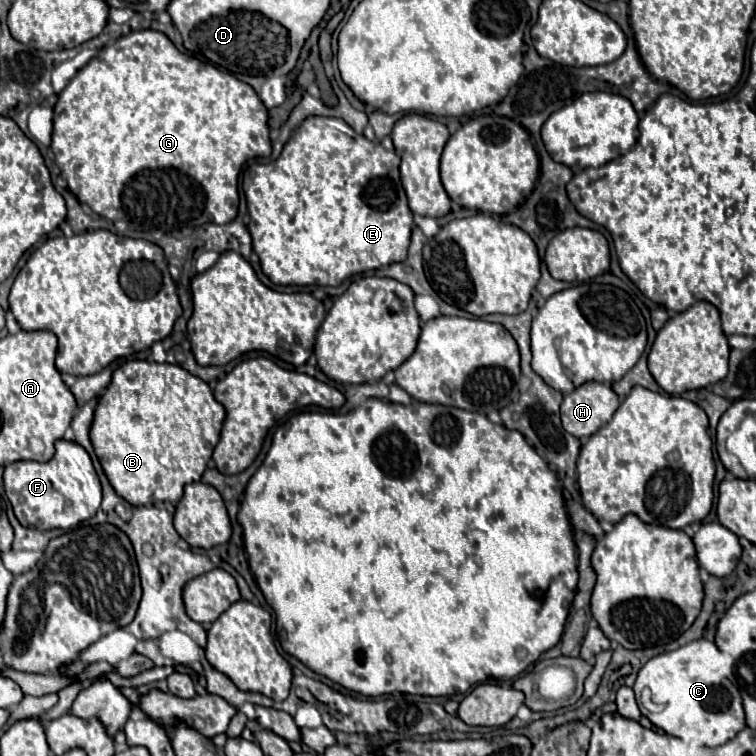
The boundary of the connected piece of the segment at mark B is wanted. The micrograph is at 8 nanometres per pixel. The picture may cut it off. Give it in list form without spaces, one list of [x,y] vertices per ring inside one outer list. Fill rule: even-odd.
[[[128,360],[114,370],[112,382],[98,400],[90,426],[90,440],[114,492],[128,504],[176,504],[182,498],[182,488],[200,480],[202,472],[206,470],[212,450],[218,444],[224,416],[226,412],[222,404],[216,402],[210,386],[198,376],[192,376],[184,368],[168,362],[158,364],[148,360]]]

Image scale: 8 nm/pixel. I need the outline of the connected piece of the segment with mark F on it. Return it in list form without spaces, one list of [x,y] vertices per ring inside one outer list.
[[[68,440],[56,442],[56,454],[48,462],[12,462],[4,468],[4,490],[18,522],[34,530],[72,528],[96,514],[102,502],[102,488],[92,460],[82,446]]]

